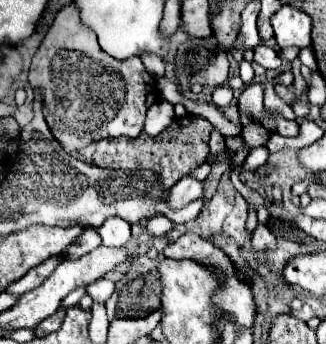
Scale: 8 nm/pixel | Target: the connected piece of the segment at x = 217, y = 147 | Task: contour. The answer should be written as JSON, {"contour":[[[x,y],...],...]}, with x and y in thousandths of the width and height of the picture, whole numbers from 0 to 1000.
{"contour":[[[669,375],[650,381],[650,398],[644,398],[644,439],[650,439],[650,451],[693,439],[693,427],[687,427],[687,398],[681,398],[681,387],[675,387]]]}

